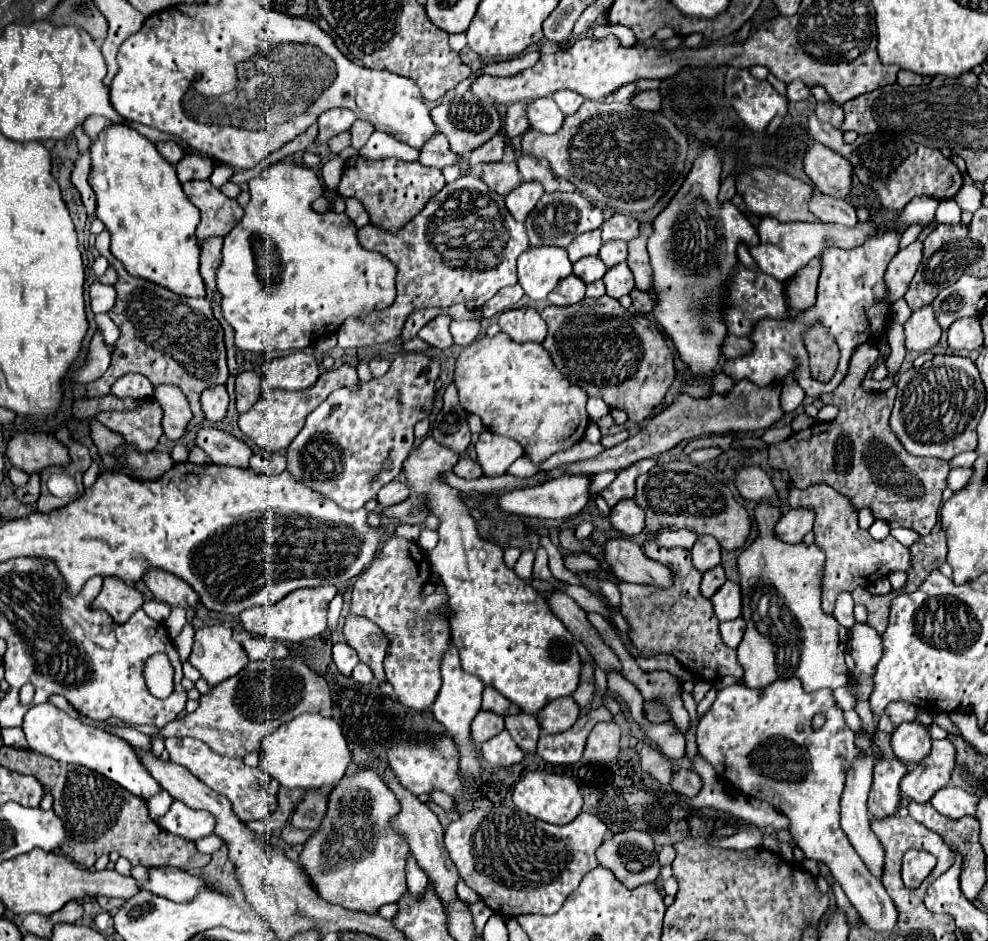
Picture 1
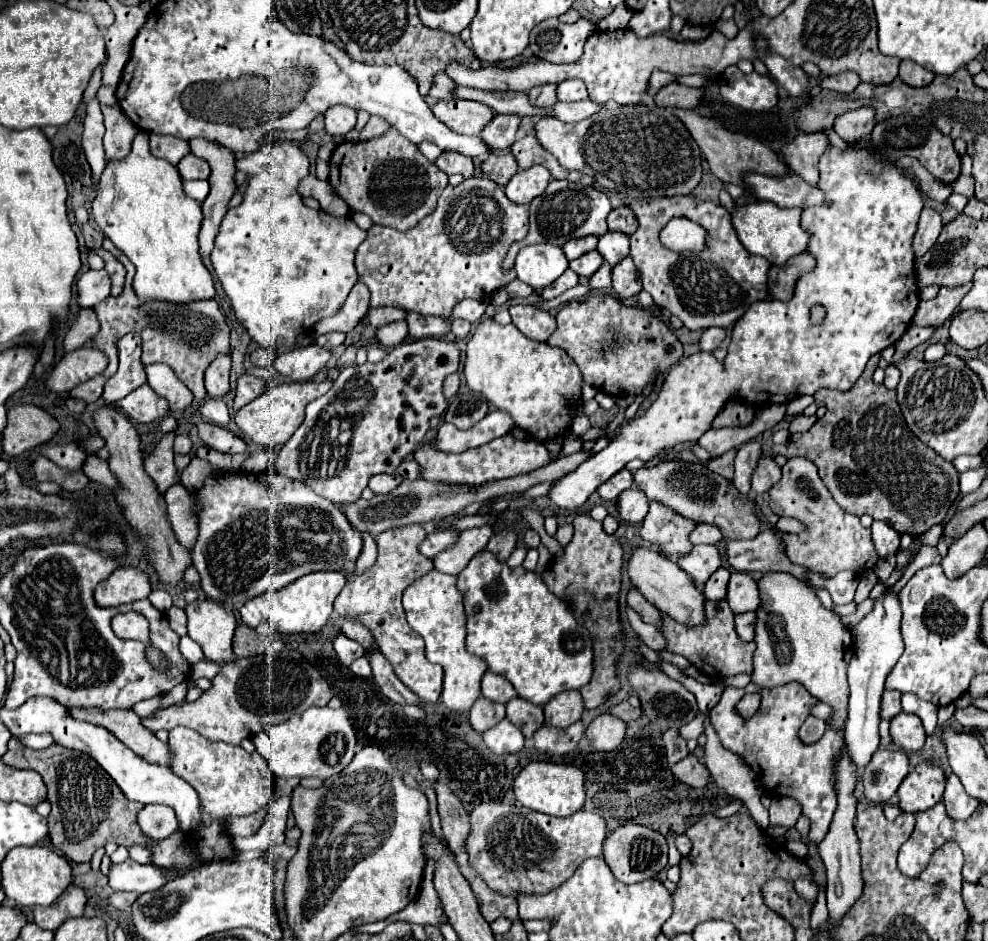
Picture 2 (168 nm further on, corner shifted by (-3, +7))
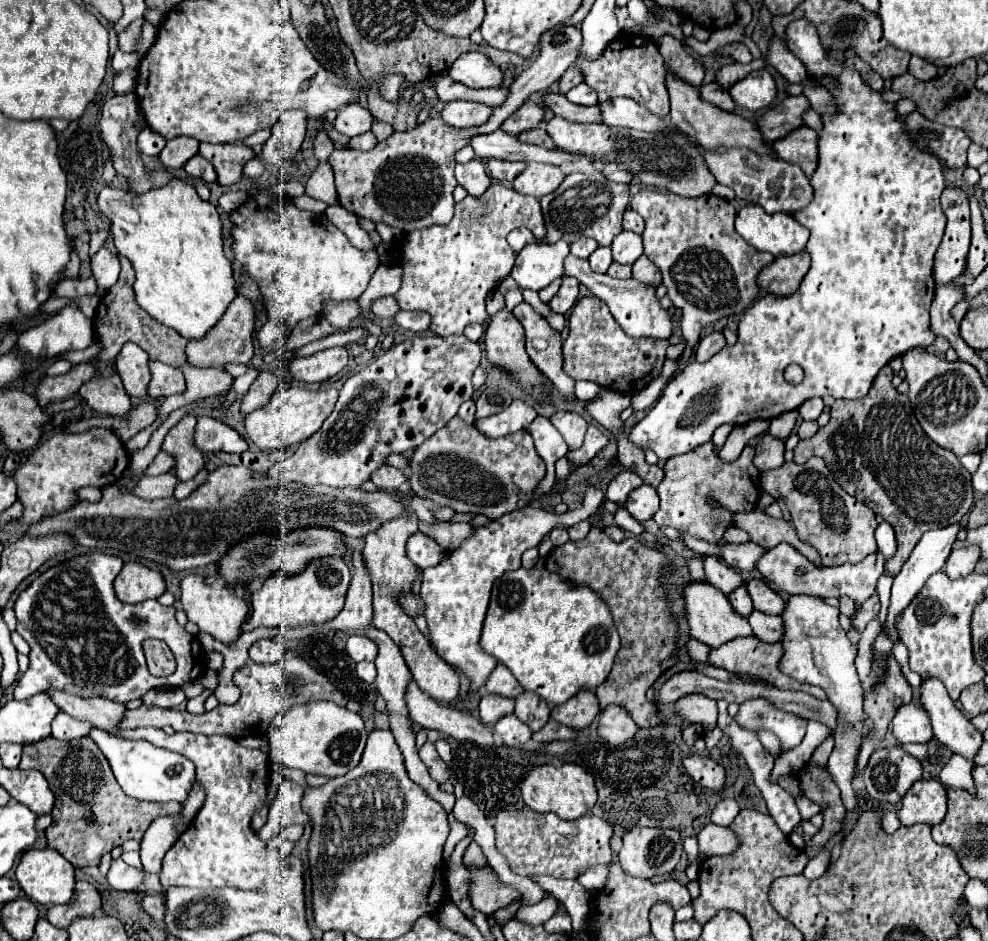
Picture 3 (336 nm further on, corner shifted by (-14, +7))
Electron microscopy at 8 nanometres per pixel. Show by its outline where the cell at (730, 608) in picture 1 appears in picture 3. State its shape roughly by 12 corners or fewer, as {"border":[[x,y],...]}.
{"border":[[751,579],[745,587],[757,611],[779,615],[783,597],[763,579]]}

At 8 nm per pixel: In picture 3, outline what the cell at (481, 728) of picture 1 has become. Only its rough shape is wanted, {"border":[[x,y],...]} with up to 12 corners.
{"border":[[481,697],[479,717],[493,725],[513,713],[513,699]]}

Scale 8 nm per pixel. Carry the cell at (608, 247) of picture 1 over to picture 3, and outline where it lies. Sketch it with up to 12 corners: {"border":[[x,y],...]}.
{"border":[[623,231],[611,243],[617,263],[643,255],[641,235]]}

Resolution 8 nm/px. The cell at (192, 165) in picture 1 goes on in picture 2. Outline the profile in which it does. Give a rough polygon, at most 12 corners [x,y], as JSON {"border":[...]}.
{"border":[[188,155],[176,165],[182,179],[208,179],[208,163]]}

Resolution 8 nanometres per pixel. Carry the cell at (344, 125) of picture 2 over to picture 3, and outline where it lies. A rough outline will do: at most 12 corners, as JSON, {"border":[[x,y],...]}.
{"border":[[351,103],[339,109],[333,127],[347,137],[369,131],[365,107]]}

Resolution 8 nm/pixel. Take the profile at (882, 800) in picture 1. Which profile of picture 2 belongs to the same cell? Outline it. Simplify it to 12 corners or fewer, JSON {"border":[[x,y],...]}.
{"border":[[878,749],[860,777],[864,797],[884,805],[910,765],[906,753]]}

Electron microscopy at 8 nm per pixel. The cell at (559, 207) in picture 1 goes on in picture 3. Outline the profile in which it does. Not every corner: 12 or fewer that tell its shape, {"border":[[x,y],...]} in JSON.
{"border":[[569,173],[541,197],[547,243],[623,231],[629,187]]}

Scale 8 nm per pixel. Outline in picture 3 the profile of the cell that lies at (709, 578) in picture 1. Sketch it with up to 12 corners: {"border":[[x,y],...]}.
{"border":[[739,585],[729,597],[733,609],[747,617],[753,611],[745,585]]}

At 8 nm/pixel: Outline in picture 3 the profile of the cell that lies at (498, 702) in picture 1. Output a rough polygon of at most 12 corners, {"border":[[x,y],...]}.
{"border":[[503,663],[487,679],[487,693],[511,697],[523,693]]}

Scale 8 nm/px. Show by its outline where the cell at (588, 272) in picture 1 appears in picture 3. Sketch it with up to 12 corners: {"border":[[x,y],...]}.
{"border":[[597,247],[591,257],[591,269],[605,273],[613,263],[609,247]]}

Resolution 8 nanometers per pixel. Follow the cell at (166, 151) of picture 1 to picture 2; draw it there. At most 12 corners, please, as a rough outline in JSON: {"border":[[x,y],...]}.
{"border":[[150,133],[154,157],[178,165],[190,145],[178,137]]}

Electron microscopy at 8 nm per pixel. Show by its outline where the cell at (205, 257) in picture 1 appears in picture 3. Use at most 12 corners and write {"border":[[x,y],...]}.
{"border":[[201,143],[221,187],[239,183],[255,157],[247,145]]}

